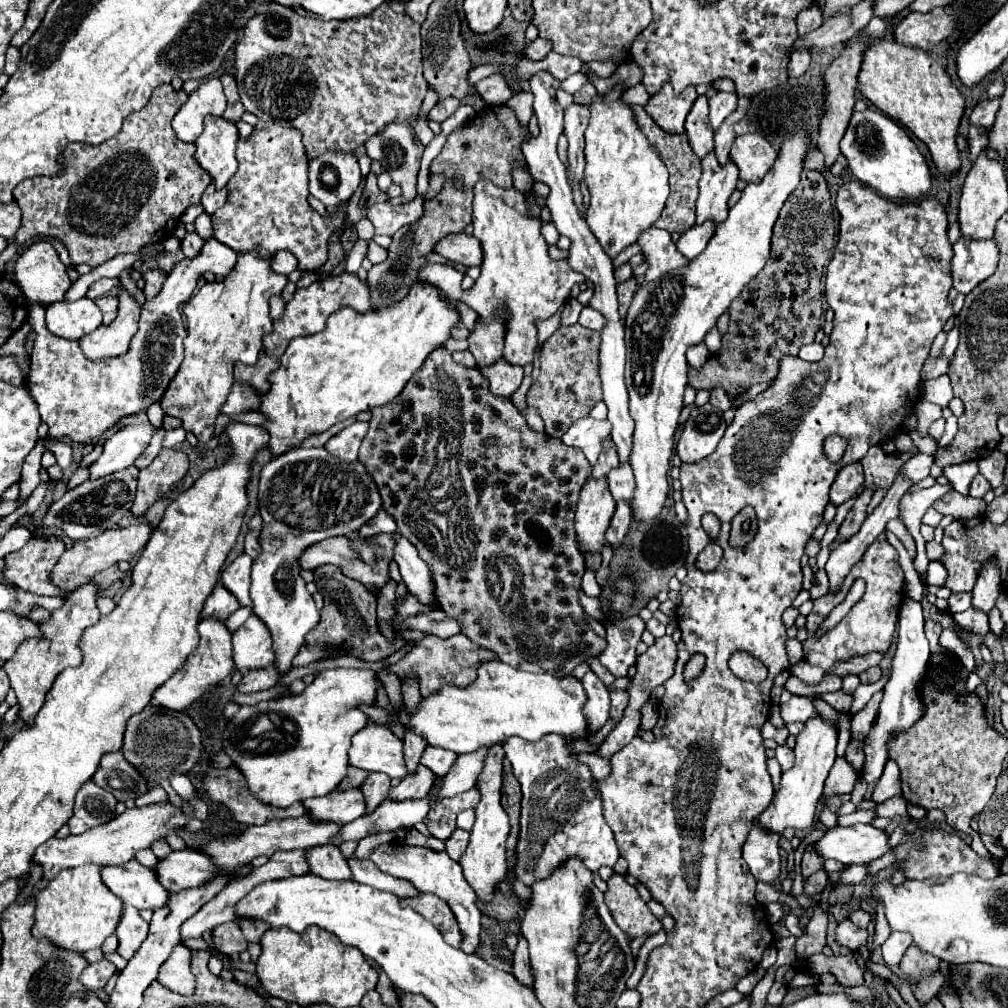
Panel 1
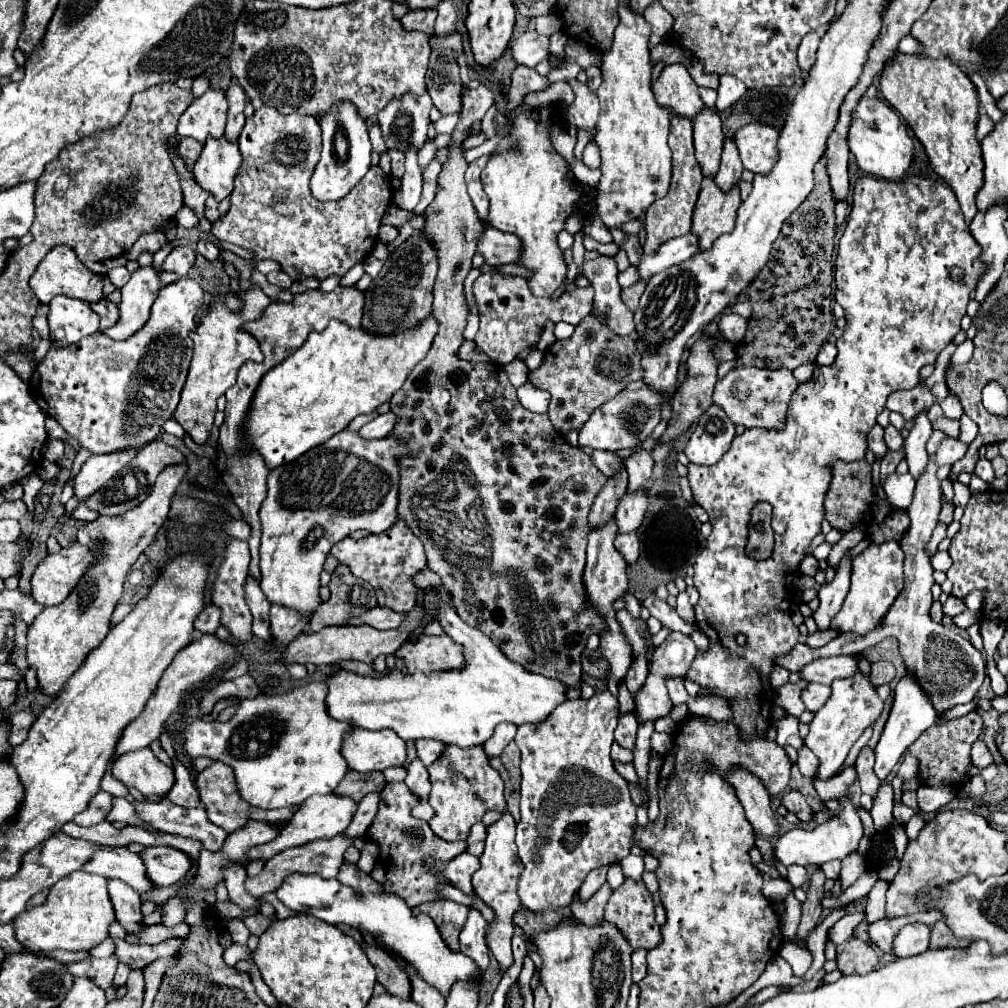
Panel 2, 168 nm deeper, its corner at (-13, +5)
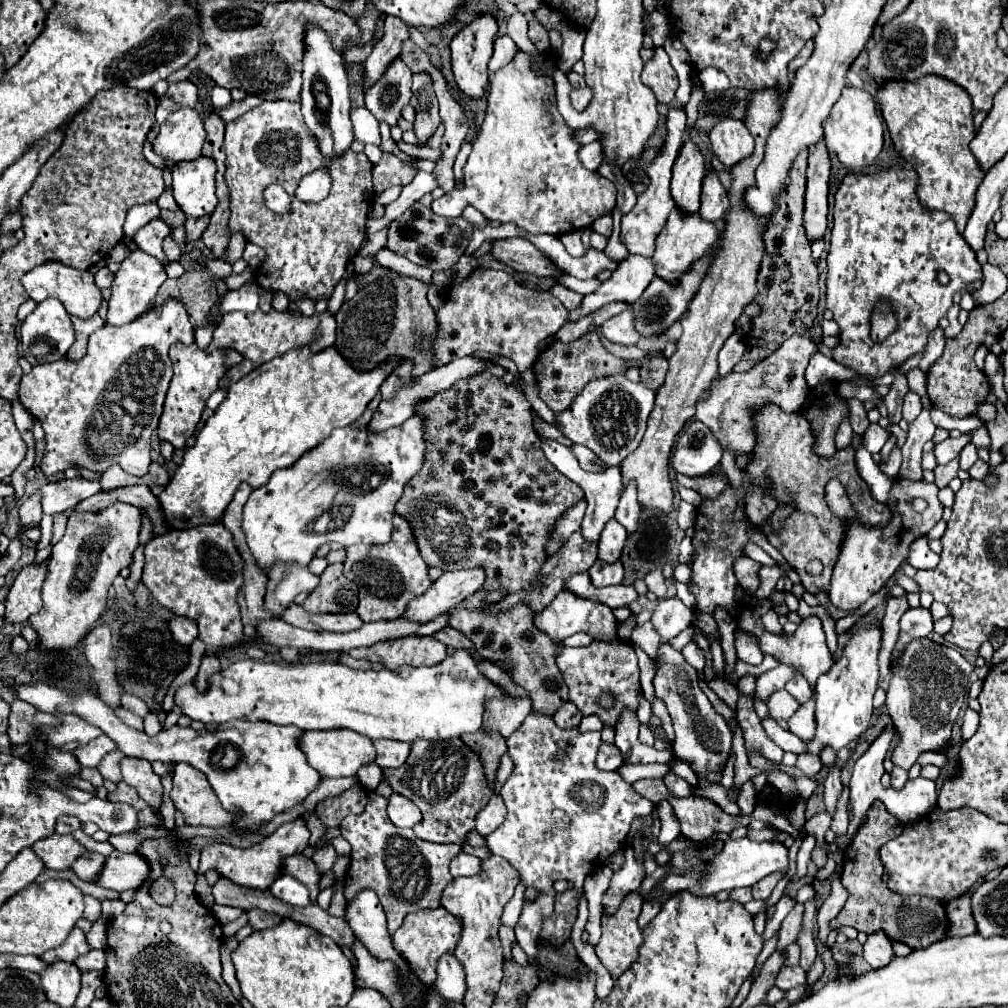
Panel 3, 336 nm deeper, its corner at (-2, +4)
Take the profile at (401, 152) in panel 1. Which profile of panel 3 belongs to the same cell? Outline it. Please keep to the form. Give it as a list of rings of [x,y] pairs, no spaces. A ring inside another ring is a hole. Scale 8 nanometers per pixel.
[[[397,57],[381,79],[367,91],[365,107],[377,117],[377,121],[385,121],[387,125],[397,125],[401,117],[401,109],[411,99],[411,71],[409,67]]]

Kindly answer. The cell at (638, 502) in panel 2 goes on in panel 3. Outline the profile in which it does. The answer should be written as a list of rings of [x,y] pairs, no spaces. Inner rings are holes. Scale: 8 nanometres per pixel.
[[[613,519],[611,523],[607,523],[607,527],[601,533],[597,559],[601,559],[603,563],[619,561],[625,541],[627,541],[627,531],[623,531],[623,525]]]

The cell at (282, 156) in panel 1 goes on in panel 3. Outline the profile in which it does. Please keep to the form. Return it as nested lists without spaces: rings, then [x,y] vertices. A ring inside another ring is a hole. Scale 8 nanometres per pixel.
[[[277,99],[277,101],[263,101],[255,109],[247,111],[239,119],[227,123],[225,127],[225,151],[227,151],[227,171],[225,171],[225,181],[231,191],[231,219],[229,227],[231,233],[241,231],[247,241],[259,245],[265,249],[267,257],[261,267],[263,277],[255,279],[259,287],[267,291],[283,291],[291,303],[307,297],[311,301],[319,299],[329,299],[335,285],[341,281],[347,263],[357,255],[363,239],[365,239],[365,223],[367,223],[367,213],[369,213],[369,195],[373,201],[373,185],[371,185],[371,161],[367,159],[365,153],[355,153],[347,149],[341,157],[337,159],[325,159],[315,135],[305,129],[305,121],[301,115],[299,101],[287,101],[287,99]],[[321,167],[327,167],[327,173],[331,173],[331,191],[327,199],[319,203],[303,203],[295,197],[295,189],[303,175],[313,173]],[[277,183],[281,185],[289,195],[291,195],[291,213],[279,215],[273,213],[271,209],[265,207],[263,201],[263,191],[267,185]]]

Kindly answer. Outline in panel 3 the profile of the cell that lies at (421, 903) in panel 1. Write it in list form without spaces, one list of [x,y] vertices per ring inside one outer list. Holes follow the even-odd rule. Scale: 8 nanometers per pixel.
[[[437,907],[437,909],[427,909],[427,911],[417,911],[407,915],[403,925],[393,935],[393,947],[407,961],[407,965],[411,967],[411,973],[423,985],[433,985],[433,981],[437,979],[435,967],[439,957],[445,953],[451,953],[457,947],[459,937],[461,937],[459,919],[451,917],[451,913],[443,911],[443,907]]]

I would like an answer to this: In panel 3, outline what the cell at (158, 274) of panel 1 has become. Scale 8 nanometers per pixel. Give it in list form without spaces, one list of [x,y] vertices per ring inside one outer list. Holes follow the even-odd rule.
[[[167,235],[167,237],[163,239],[163,251],[165,251],[165,255],[169,257],[169,261],[177,261],[177,259],[181,257],[181,253],[183,253],[183,249],[173,241],[171,235]]]

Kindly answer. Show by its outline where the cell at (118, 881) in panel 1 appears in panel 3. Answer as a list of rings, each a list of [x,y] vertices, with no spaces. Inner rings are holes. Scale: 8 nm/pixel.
[[[59,833],[39,839],[37,843],[31,845],[31,849],[43,861],[45,867],[57,869],[57,871],[69,869],[71,859],[75,859],[75,855],[81,855],[83,851],[87,851],[71,835],[59,835]]]

